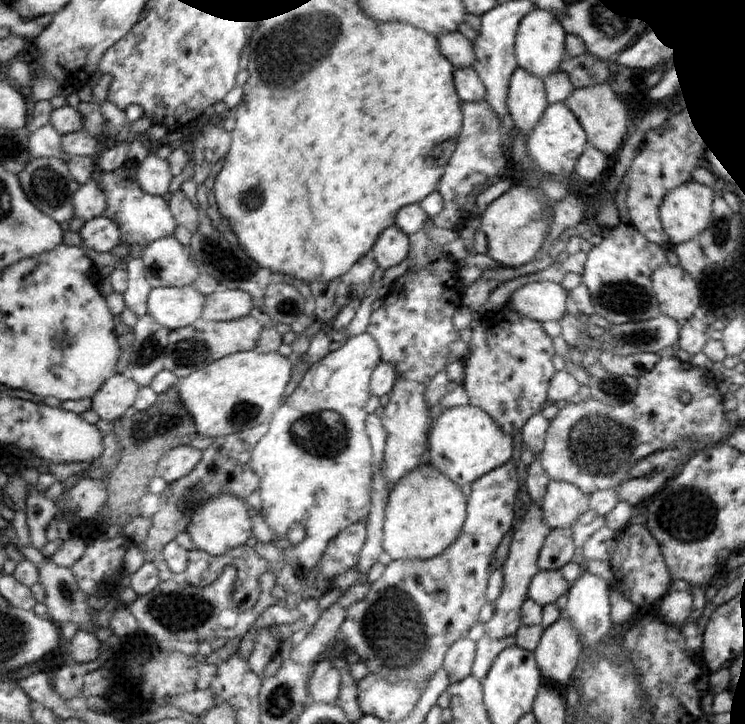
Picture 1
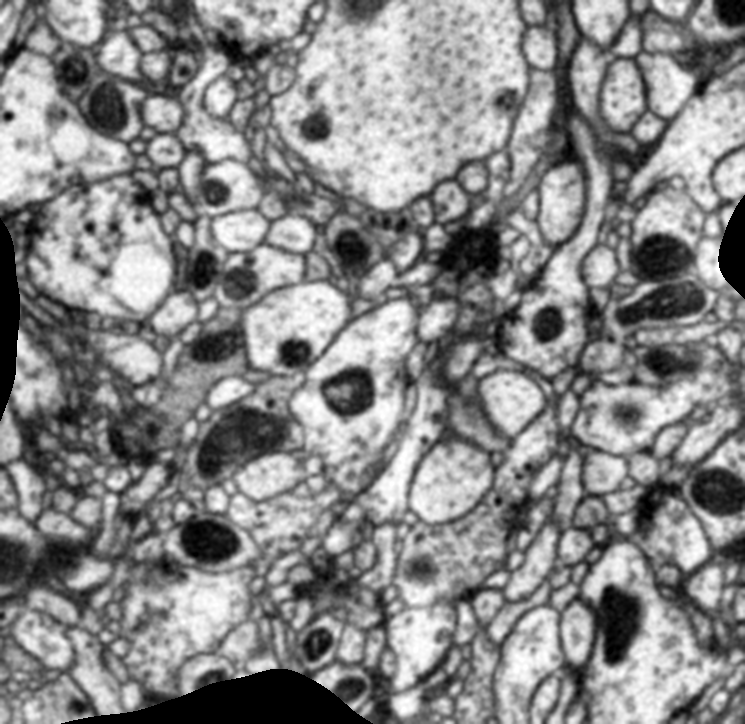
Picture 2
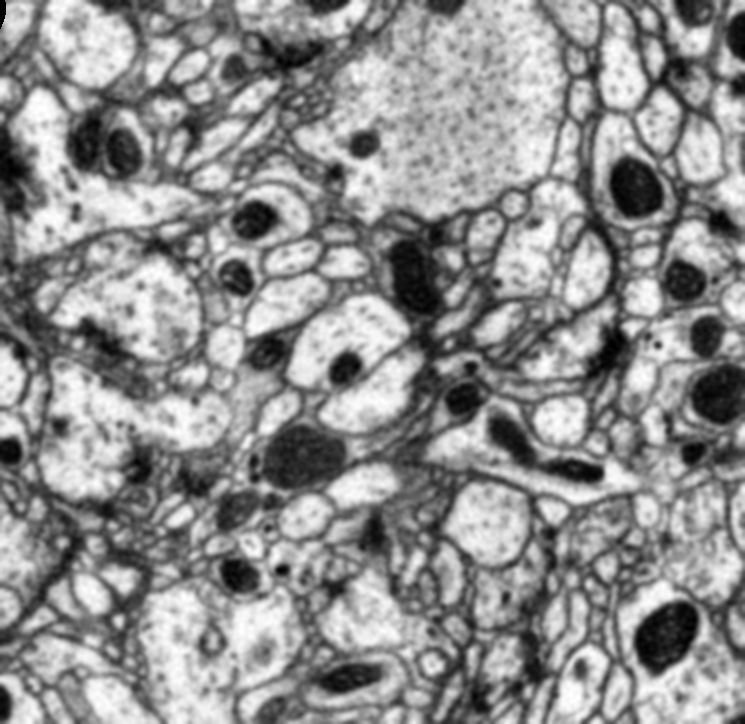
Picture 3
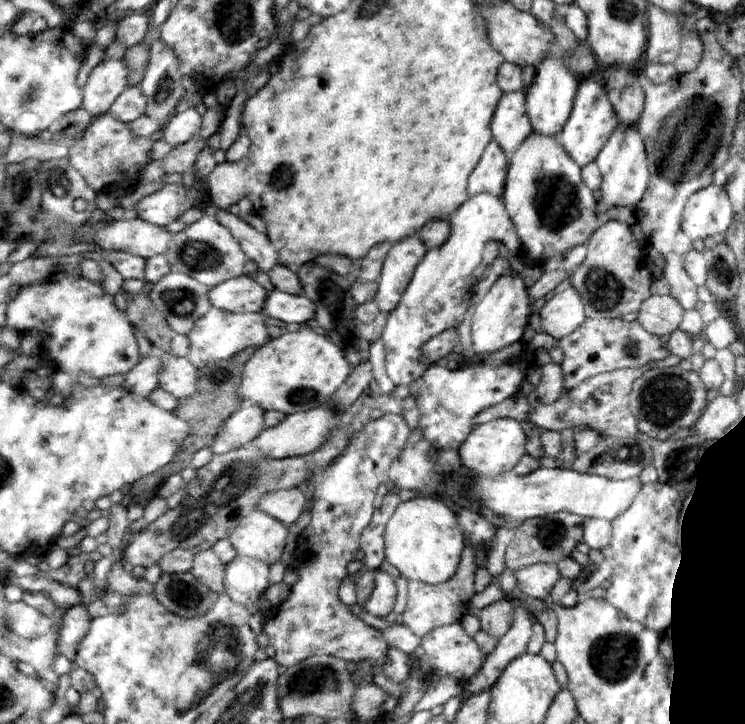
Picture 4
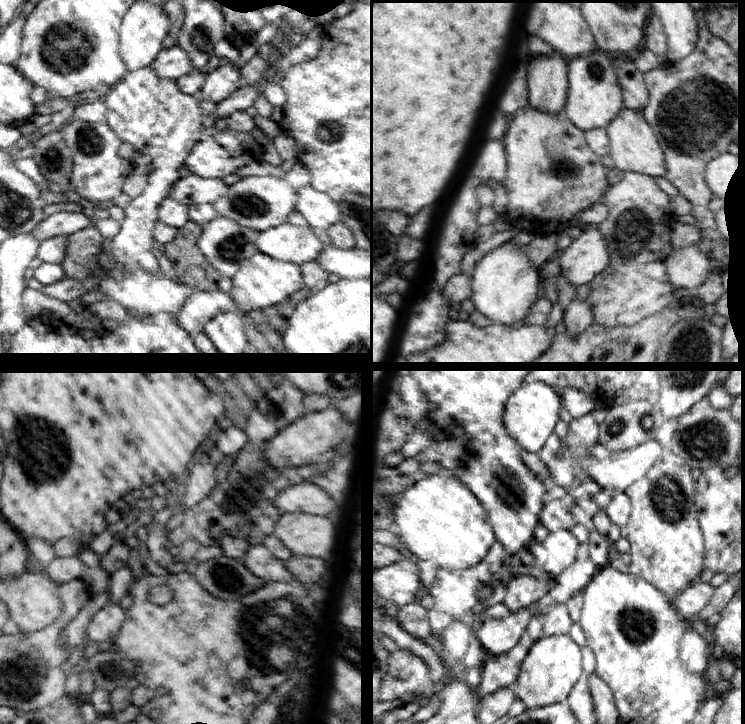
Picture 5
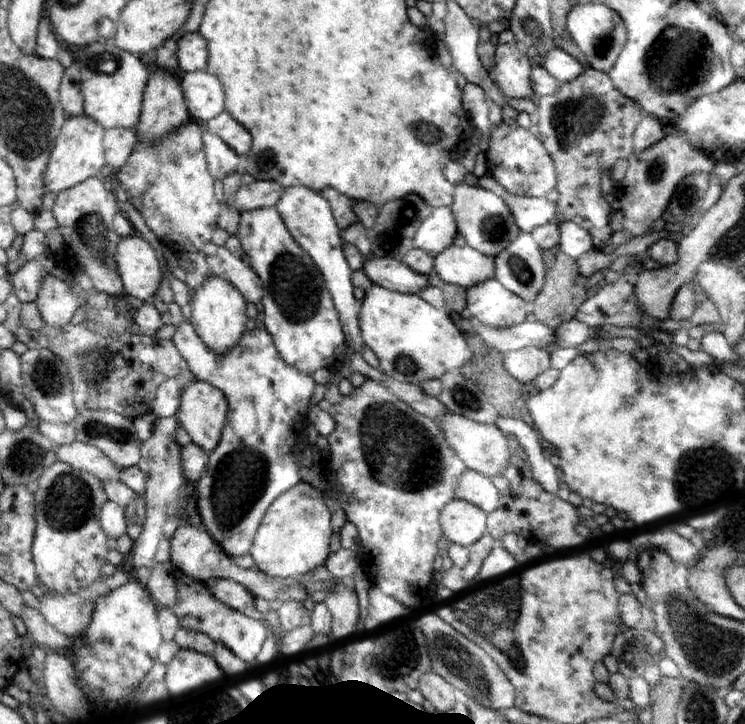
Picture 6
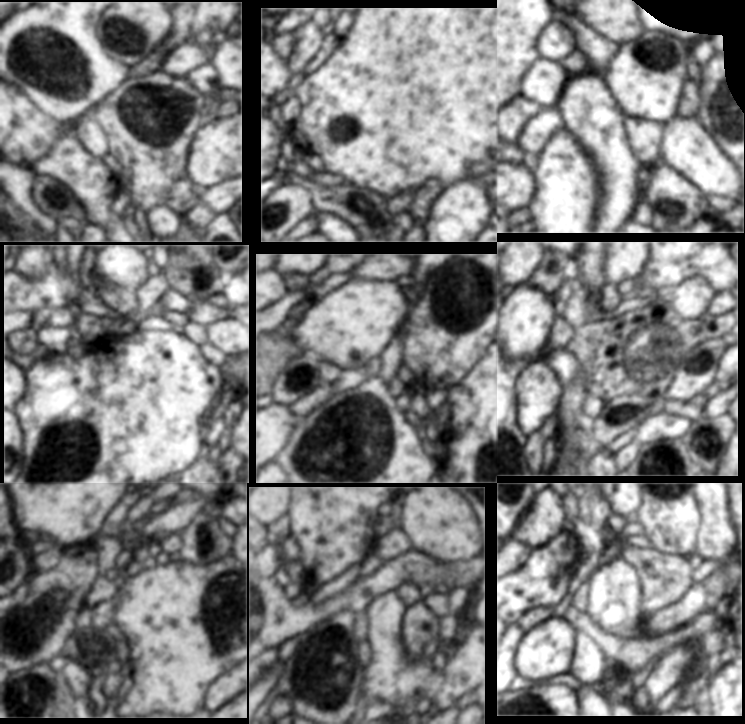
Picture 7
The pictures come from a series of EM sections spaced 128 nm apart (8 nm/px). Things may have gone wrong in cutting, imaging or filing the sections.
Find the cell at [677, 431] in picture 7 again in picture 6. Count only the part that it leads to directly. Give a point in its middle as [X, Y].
[82, 456]

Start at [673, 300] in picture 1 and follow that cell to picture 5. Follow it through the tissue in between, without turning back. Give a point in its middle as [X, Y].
[689, 267]

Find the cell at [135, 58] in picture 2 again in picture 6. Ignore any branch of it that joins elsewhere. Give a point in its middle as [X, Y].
[598, 33]

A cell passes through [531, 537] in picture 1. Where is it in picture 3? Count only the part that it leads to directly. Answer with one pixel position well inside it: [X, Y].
[579, 608]

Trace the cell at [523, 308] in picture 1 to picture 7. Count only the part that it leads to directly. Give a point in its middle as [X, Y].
[627, 256]

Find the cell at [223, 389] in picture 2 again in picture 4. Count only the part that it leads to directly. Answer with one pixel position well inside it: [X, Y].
[244, 428]

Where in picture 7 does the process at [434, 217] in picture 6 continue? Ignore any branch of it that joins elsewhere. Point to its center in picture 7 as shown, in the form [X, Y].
[342, 235]

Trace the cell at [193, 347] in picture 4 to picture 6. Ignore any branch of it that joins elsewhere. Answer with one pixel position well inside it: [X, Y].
[490, 305]

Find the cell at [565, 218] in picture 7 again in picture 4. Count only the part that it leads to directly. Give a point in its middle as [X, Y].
[544, 191]

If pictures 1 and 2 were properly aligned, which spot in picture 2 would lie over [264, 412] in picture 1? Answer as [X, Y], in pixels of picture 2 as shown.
[309, 363]

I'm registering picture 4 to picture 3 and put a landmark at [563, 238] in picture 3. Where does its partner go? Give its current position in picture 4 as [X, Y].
[484, 266]

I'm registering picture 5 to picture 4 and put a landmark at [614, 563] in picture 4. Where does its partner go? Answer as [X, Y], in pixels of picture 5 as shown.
[635, 535]

